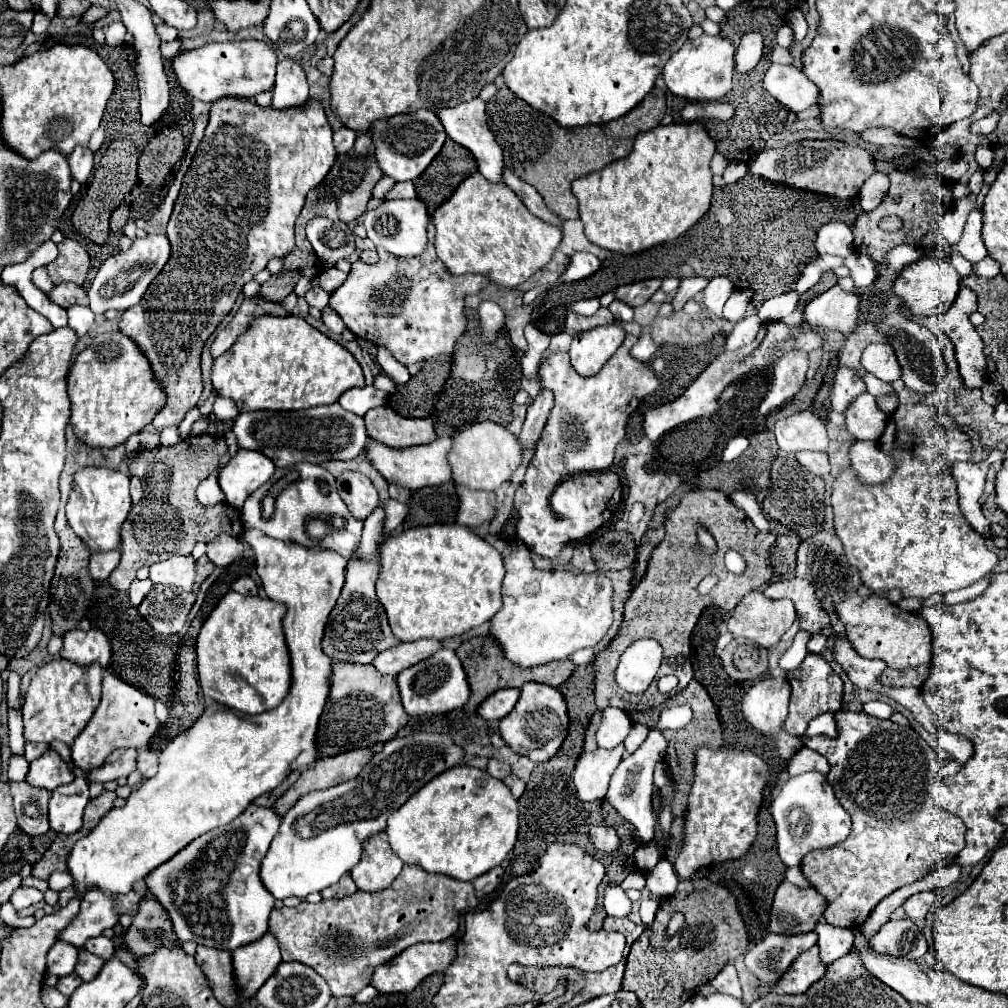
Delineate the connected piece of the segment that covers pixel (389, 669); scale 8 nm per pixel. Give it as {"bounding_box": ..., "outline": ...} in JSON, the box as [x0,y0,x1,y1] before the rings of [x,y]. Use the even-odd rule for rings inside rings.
{"bounding_box":[372,638,442,676],"outline":[[[424,638],[424,640],[416,640],[416,642],[408,642],[408,644],[400,644],[396,648],[384,650],[384,654],[378,654],[378,658],[374,658],[372,664],[378,668],[378,672],[396,676],[408,666],[414,666],[416,662],[422,662],[424,658],[432,656],[440,648],[442,648],[440,640]]]}

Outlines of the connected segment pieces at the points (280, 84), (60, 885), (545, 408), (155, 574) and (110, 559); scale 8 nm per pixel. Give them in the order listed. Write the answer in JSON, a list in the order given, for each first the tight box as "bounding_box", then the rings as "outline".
[{"bounding_box":[274,58,308,110],"outline":[[[290,58],[278,62],[274,102],[276,110],[286,110],[292,106],[304,106],[308,102],[308,82],[300,64]]]},{"bounding_box":[48,872,74,890],"outline":[[[54,872],[54,874],[50,876],[50,880],[48,880],[50,888],[54,888],[54,890],[64,890],[64,888],[68,888],[72,882],[74,882],[74,880],[72,880],[72,876],[70,876],[68,872]]]},{"bounding_box":[518,392,552,452],"outline":[[[540,392],[536,396],[536,400],[528,406],[528,414],[526,414],[526,420],[524,420],[524,426],[522,426],[522,432],[518,436],[518,442],[520,442],[520,448],[522,452],[528,450],[528,448],[534,448],[538,438],[540,438],[540,432],[546,424],[546,418],[552,410],[552,398],[550,394]]]},{"bounding_box":[149,556,196,592],"outline":[[[172,556],[168,560],[152,564],[149,568],[149,577],[152,586],[172,586],[180,588],[182,592],[192,592],[194,580],[196,580],[196,560],[188,556]]]},{"bounding_box":[90,550,120,580],"outline":[[[120,550],[112,552],[102,552],[102,554],[92,554],[90,556],[90,574],[94,580],[106,580],[112,570],[120,562]]]}]

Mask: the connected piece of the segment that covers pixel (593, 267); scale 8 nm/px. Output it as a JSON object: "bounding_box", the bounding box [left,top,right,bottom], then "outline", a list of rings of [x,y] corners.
{"bounding_box":[562,252,600,282],"outline":[[[576,252],[562,276],[562,282],[576,282],[588,278],[600,268],[600,260],[590,252]]]}

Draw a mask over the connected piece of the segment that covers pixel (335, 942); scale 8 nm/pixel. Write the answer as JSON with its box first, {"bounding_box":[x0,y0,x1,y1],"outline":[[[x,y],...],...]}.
{"bounding_box":[270,866,478,996],"outline":[[[404,866],[400,876],[392,882],[390,888],[382,892],[362,892],[358,890],[350,898],[340,900],[322,900],[318,904],[310,904],[302,900],[294,908],[274,908],[270,914],[270,932],[276,934],[282,950],[282,960],[294,960],[304,966],[314,968],[330,986],[332,996],[352,996],[366,988],[372,980],[374,968],[390,962],[402,950],[418,942],[440,942],[450,938],[458,926],[462,914],[474,910],[478,906],[478,898],[472,882],[454,880],[442,874],[426,874],[418,866]]]}

